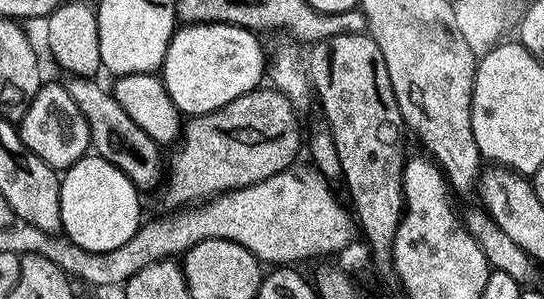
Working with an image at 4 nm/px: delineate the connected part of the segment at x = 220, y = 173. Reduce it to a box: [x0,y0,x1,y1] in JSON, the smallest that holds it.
[165,89,303,209]

